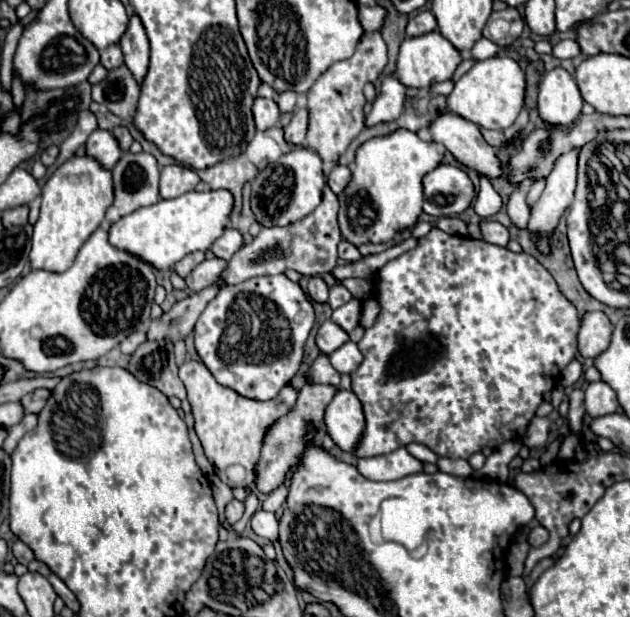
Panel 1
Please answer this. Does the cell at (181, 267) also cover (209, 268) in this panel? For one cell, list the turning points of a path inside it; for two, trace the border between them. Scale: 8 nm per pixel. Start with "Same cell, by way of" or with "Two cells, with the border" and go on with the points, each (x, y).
Two cells, with the border (185, 278), (200, 263), (202, 263), (202, 261), (204, 261), (205, 258), (207, 258), (208, 254)

